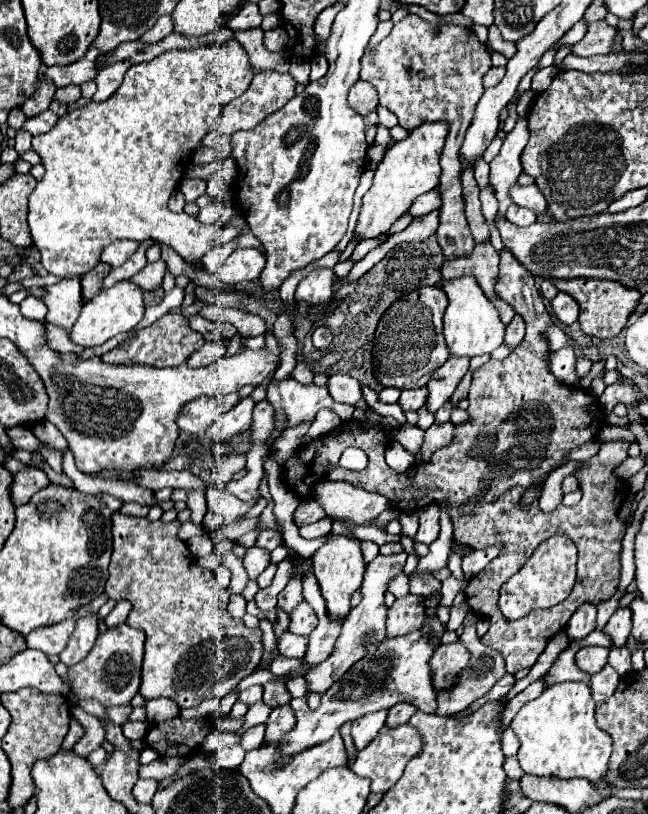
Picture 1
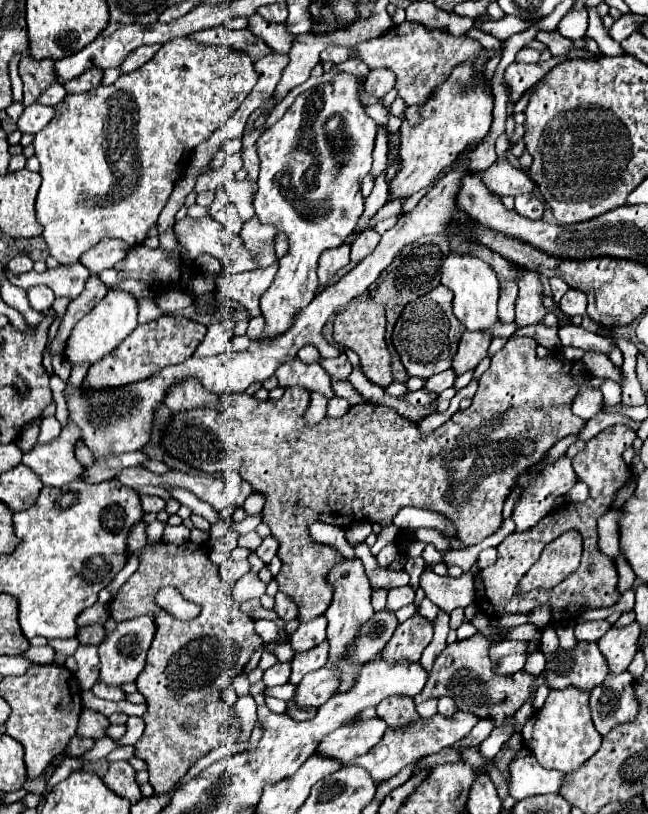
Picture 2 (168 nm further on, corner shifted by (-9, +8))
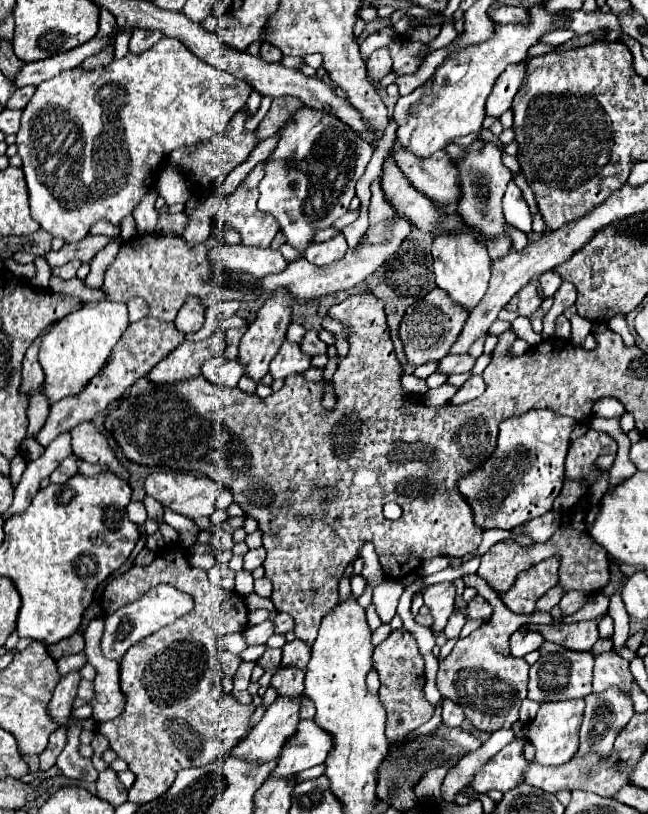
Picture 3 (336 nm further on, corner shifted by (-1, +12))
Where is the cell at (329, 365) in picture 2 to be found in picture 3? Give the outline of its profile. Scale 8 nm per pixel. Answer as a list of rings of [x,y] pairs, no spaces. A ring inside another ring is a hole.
[[[307,330],[303,340],[301,340],[301,350],[309,356],[317,356],[317,354],[327,354],[327,344],[323,344],[319,338],[317,338],[317,330]]]

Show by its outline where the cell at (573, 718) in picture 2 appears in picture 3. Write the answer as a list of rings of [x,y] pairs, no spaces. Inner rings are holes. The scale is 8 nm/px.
[[[565,700],[565,702],[545,702],[541,704],[533,722],[529,722],[529,742],[537,748],[535,762],[559,766],[569,762],[579,748],[579,726],[583,718],[585,700]]]

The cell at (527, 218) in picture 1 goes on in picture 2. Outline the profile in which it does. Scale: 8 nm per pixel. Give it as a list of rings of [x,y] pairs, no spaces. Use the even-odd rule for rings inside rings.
[[[521,194],[515,196],[515,210],[529,220],[539,220],[543,216],[543,202],[533,194]]]

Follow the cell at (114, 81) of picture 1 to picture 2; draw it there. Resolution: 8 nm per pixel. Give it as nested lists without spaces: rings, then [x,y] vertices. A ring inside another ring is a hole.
[[[153,44],[153,46],[141,46],[141,48],[133,50],[133,52],[125,58],[125,62],[121,64],[121,74],[133,72],[133,70],[137,70],[139,66],[143,66],[147,60],[153,58],[153,54],[155,54],[159,48],[161,48],[159,44]]]

